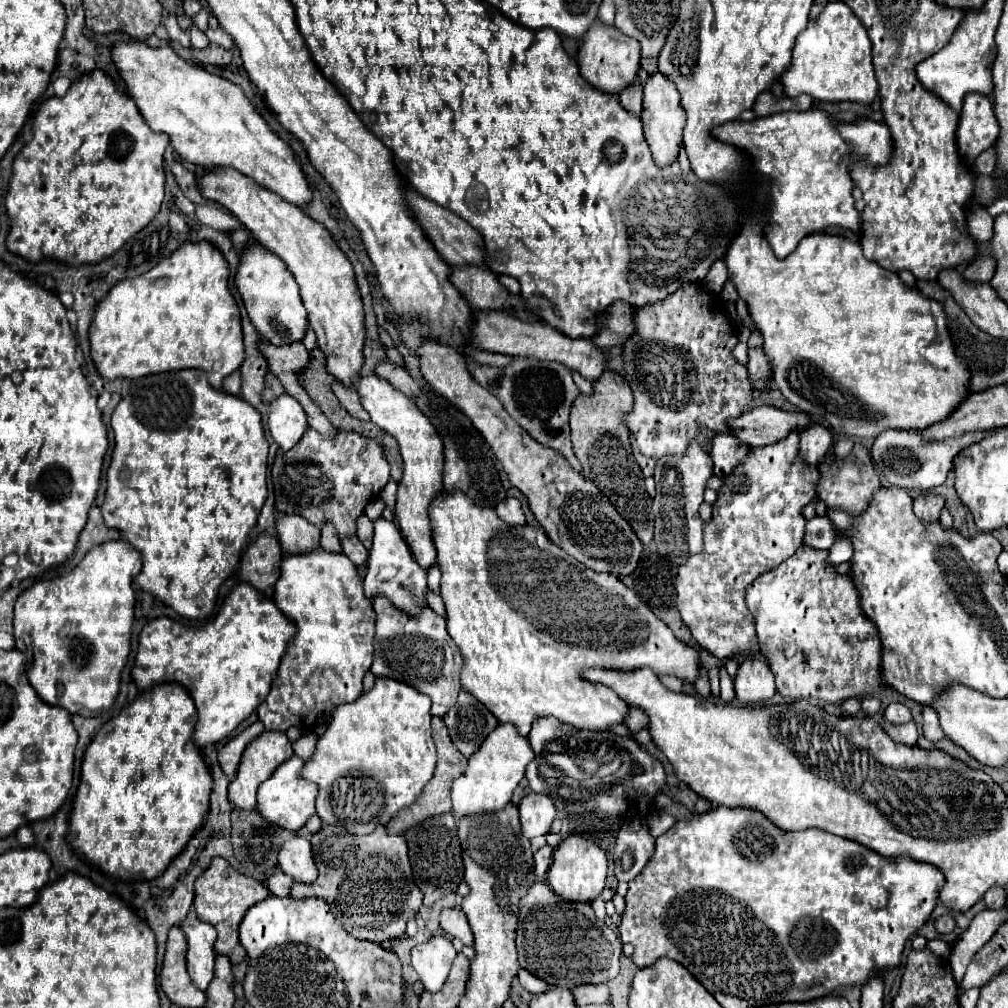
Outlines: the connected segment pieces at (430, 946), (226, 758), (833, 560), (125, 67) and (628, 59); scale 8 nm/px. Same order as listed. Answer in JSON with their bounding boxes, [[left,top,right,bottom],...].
[[411,936,455,992],[219,722,265,780],[827,538,853,564],[111,40,313,210],[577,18,639,94]]

